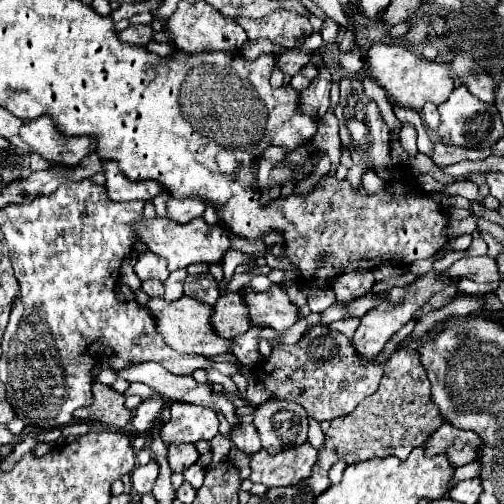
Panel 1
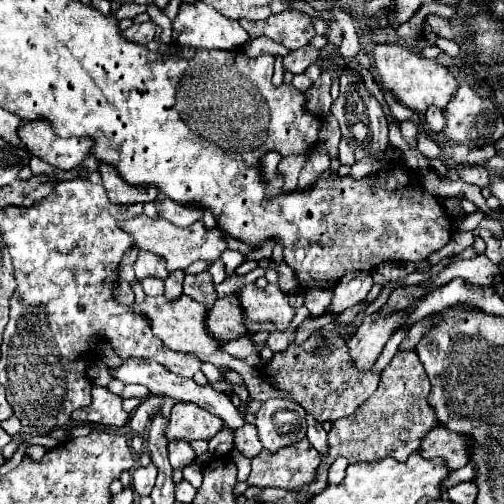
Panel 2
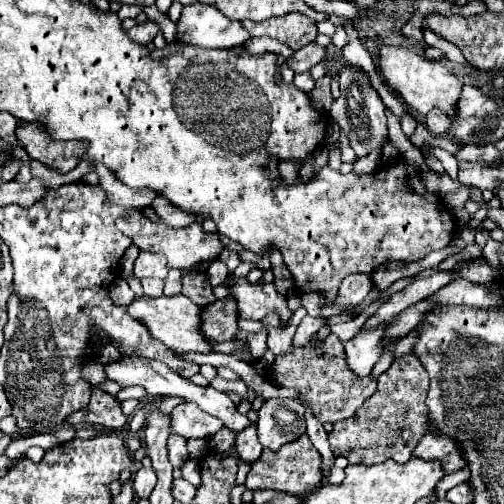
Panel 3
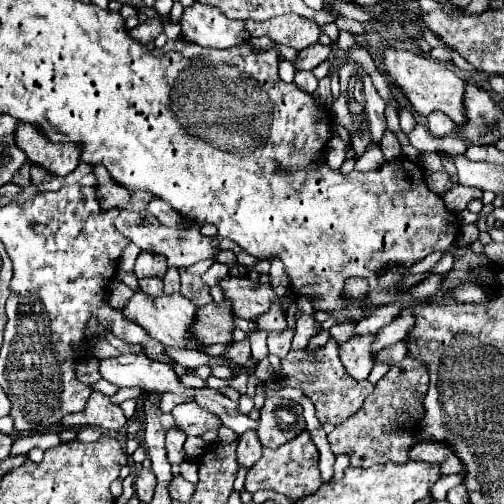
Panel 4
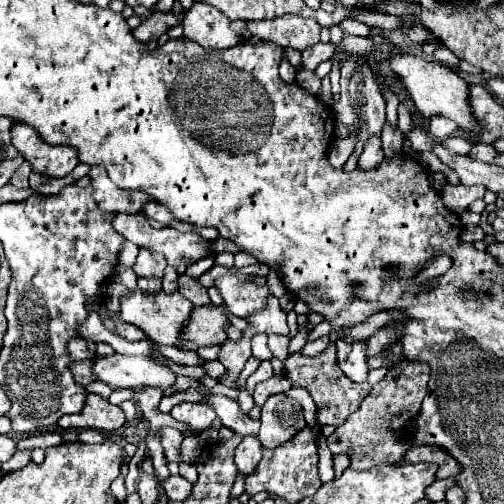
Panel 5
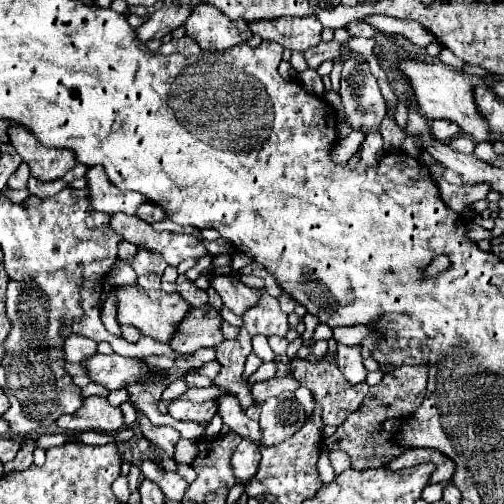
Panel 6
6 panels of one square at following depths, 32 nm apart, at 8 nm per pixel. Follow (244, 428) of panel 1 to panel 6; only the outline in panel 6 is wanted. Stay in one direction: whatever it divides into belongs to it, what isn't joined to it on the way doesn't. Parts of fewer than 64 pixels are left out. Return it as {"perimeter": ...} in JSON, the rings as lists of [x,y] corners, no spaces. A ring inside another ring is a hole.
{"perimeter":[[[244,440],[232,454],[236,482],[246,484],[256,474],[258,462],[260,462],[260,444],[252,444],[252,440]]]}

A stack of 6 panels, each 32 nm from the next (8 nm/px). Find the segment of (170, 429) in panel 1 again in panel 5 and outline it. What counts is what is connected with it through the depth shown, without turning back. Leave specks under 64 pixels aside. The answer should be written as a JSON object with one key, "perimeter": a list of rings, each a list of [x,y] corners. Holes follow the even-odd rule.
{"perimeter":[[[180,402],[172,408],[170,412],[178,422],[184,422],[188,424],[188,428],[194,432],[194,434],[200,434],[204,430],[208,430],[212,426],[212,422],[216,420],[214,412],[204,406],[204,404],[196,404],[196,402]]]}

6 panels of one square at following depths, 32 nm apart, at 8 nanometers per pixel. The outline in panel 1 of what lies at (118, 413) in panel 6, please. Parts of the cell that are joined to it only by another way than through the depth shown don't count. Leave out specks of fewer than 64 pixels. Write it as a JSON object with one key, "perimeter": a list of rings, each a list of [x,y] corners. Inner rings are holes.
{"perimeter":[[[94,382],[92,386],[94,402],[90,406],[78,408],[74,412],[74,418],[78,420],[100,420],[106,424],[116,424],[116,426],[126,426],[132,420],[132,410],[126,408],[124,404],[124,394],[116,392],[114,388]]]}

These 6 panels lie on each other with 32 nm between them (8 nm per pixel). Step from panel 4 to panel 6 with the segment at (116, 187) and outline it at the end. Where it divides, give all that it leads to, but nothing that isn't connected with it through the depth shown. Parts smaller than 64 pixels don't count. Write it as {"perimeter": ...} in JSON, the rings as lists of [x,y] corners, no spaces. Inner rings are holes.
{"perimeter":[[[100,166],[88,168],[86,180],[88,180],[92,204],[100,212],[136,214],[138,206],[142,202],[146,202],[144,196],[140,196],[140,192],[120,192],[116,186],[112,186],[104,168],[100,168]]]}

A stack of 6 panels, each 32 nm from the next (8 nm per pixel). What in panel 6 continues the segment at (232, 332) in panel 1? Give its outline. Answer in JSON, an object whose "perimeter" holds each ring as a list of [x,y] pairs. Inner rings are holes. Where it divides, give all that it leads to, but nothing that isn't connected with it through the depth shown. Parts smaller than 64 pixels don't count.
{"perimeter":[[[210,304],[192,308],[188,316],[180,322],[170,346],[178,354],[192,354],[198,348],[216,346],[224,340],[222,324],[224,318],[220,310],[214,310]]]}

